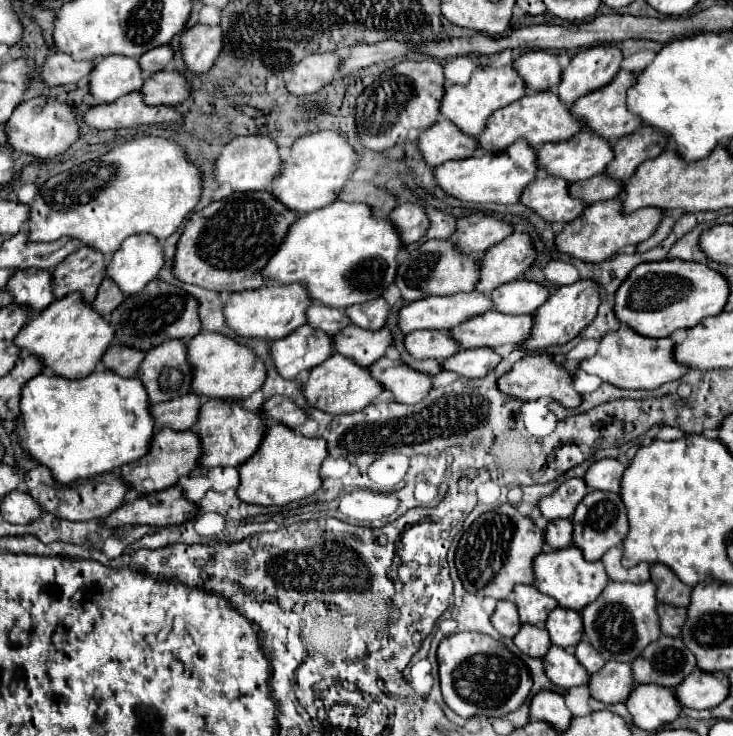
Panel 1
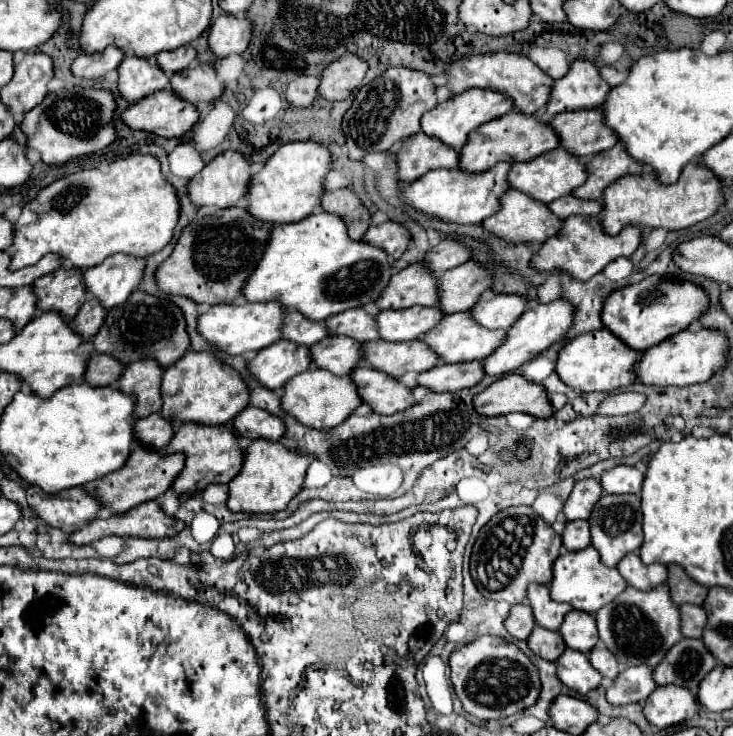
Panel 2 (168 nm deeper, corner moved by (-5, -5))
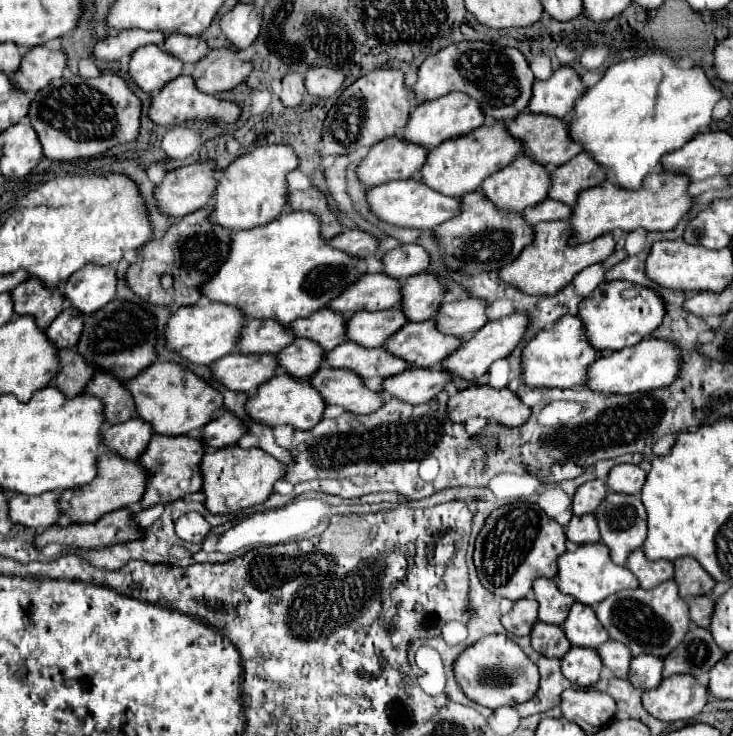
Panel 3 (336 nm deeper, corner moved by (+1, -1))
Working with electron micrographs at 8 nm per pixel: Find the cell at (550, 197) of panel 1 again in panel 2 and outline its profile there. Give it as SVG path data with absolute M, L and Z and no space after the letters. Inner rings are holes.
M506 191L500 197L500 209L498 213L494 213L492 217L482 221L484 231L492 233L494 237L508 241L512 245L520 245L520 243L544 243L550 235L558 233L558 227L562 227L562 221L554 219L554 215L550 215L550 211L546 211L544 203L534 203L534 199L530 199L528 195L522 195L520 191Z

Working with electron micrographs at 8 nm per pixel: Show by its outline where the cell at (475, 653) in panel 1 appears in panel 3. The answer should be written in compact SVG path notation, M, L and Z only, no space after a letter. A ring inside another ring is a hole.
M486 635L462 651L454 661L454 675L462 693L488 709L524 703L538 691L538 667L506 635Z

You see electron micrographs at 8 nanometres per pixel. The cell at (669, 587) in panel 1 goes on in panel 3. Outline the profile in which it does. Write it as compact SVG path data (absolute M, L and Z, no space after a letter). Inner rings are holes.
M680 557L674 561L674 581L678 583L682 599L708 595L716 585L716 581L692 557Z

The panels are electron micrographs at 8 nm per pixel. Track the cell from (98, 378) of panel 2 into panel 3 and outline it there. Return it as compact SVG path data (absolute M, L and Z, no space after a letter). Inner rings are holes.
M64 349L58 355L60 355L60 371L56 375L56 387L68 397L84 393L86 385L96 373L94 367L84 363L84 357L76 349Z

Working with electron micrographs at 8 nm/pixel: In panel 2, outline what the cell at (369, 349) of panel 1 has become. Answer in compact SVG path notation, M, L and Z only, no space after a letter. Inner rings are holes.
M322 339L310 347L310 359L318 369L334 375L348 375L360 361L360 343L350 339Z

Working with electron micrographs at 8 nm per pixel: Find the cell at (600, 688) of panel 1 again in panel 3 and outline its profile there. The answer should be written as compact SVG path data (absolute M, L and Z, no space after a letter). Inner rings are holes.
M652 655L634 657L630 663L630 683L640 689L654 689L662 681L662 659Z

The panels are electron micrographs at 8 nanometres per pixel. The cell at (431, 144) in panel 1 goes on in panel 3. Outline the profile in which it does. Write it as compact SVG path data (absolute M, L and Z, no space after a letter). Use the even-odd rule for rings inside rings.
M388 137L376 143L362 159L358 175L366 187L376 187L394 179L410 179L420 171L426 157L426 147L404 143L400 137Z

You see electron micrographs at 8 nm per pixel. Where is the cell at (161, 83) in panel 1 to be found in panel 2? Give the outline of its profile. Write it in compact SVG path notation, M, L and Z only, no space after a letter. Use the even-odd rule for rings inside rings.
M198 63L192 69L172 75L170 85L178 91L178 95L190 99L194 105L200 105L202 101L216 101L224 93L224 83L216 77L212 63Z

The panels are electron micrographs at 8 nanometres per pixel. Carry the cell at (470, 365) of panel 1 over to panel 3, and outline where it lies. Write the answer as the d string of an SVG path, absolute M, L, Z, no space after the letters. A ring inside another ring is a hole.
M410 367L400 375L388 377L384 381L384 391L406 403L428 403L452 379L454 375L448 375L448 371L440 371L440 367Z

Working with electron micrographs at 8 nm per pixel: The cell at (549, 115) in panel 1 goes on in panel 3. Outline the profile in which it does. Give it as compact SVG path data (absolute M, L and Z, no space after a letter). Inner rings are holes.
M496 121L496 125L482 125L476 131L470 131L468 135L448 139L440 147L432 149L428 161L422 167L420 177L428 187L436 191L444 195L460 197L464 193L480 189L482 181L488 175L504 169L518 155L520 155L520 143L516 143L516 139L512 139L512 135L504 131L504 123Z

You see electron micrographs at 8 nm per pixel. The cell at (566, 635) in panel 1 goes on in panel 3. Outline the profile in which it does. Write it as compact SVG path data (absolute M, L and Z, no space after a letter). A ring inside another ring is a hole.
M574 603L570 609L570 615L564 621L564 633L572 645L578 647L590 647L596 649L604 641L608 641L608 633L604 627L600 627L600 621L596 619L596 613L592 607L584 603Z

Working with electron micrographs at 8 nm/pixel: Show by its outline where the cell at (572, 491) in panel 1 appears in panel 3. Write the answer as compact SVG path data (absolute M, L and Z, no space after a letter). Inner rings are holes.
M588 481L582 487L578 487L578 491L572 497L572 513L574 515L586 515L596 511L596 507L600 505L600 501L606 495L606 483L604 481Z

